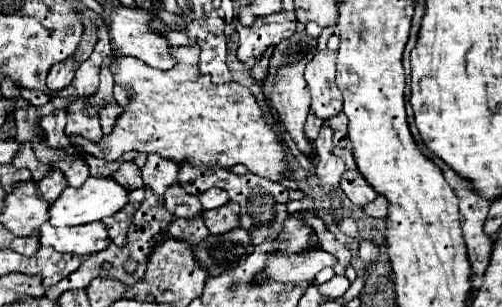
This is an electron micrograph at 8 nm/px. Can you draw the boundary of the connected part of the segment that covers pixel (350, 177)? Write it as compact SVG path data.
M337 148L337 156L341 156L341 158L345 160L345 166L347 166L347 168L345 168L345 176L343 176L343 180L340 182L340 188L347 194L347 198L349 198L355 206L359 206L359 208L363 208L365 204L373 202L373 200L377 198L377 192L375 192L375 190L371 188L371 184L361 176L357 164L353 162L351 152L345 150L345 148Z

